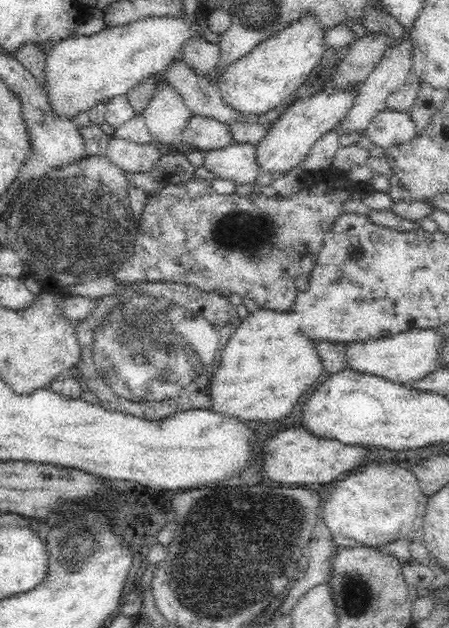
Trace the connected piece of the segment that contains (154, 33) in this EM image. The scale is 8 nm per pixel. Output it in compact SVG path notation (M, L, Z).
M180 16L180 18L142 18L118 27L106 26L105 29L96 34L90 36L81 35L74 38L66 38L64 42L60 42L59 44L56 44L56 46L50 48L48 54L46 55L46 60L43 61L40 85L43 96L47 98L47 104L49 104L49 112L51 112L51 116L57 118L57 120L72 120L74 116L80 116L82 112L86 112L87 110L90 110L90 108L94 108L94 106L98 106L100 104L105 105L106 101L113 96L127 93L135 84L139 83L139 80L142 77L148 76L150 73L154 73L160 78L160 72L166 69L170 62L178 58L180 55L179 50L181 49L183 40L187 39L190 35L198 35L198 33L191 34L191 32L187 30L187 26L185 26L183 20L181 19L182 17L183 16Z

